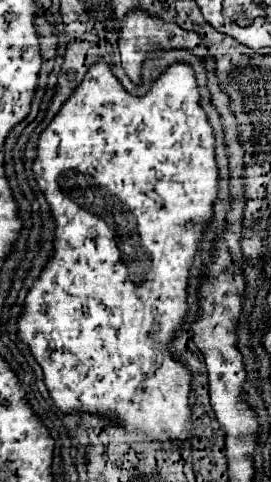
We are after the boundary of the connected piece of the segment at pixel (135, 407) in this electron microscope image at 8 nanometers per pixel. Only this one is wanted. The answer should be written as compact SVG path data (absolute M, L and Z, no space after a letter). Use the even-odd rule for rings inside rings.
M101 60L97 66L91 66L81 86L73 92L73 96L63 104L59 114L53 118L53 122L43 130L39 136L37 146L37 160L33 164L35 178L39 186L43 188L47 202L51 204L53 218L57 222L57 242L55 242L55 256L47 262L41 278L35 282L31 292L27 294L25 302L25 316L19 318L17 328L19 336L29 344L33 358L39 362L45 374L47 390L53 398L53 402L63 410L79 410L89 412L105 418L119 418L123 420L123 426L127 432L141 432L149 436L157 434L169 434L179 436L179 432L191 428L191 374L189 370L171 358L169 342L173 340L175 330L185 322L187 316L187 278L189 278L189 266L195 258L195 248L199 244L199 238L205 232L207 218L211 216L213 200L217 196L217 166L215 166L215 154L213 154L213 128L199 106L199 92L193 68L187 64L173 64L167 68L165 74L157 82L153 82L153 88L143 98L135 98L129 92L123 90L121 82L111 74L109 64ZM127 348L131 352L129 356L123 356L121 350Z

